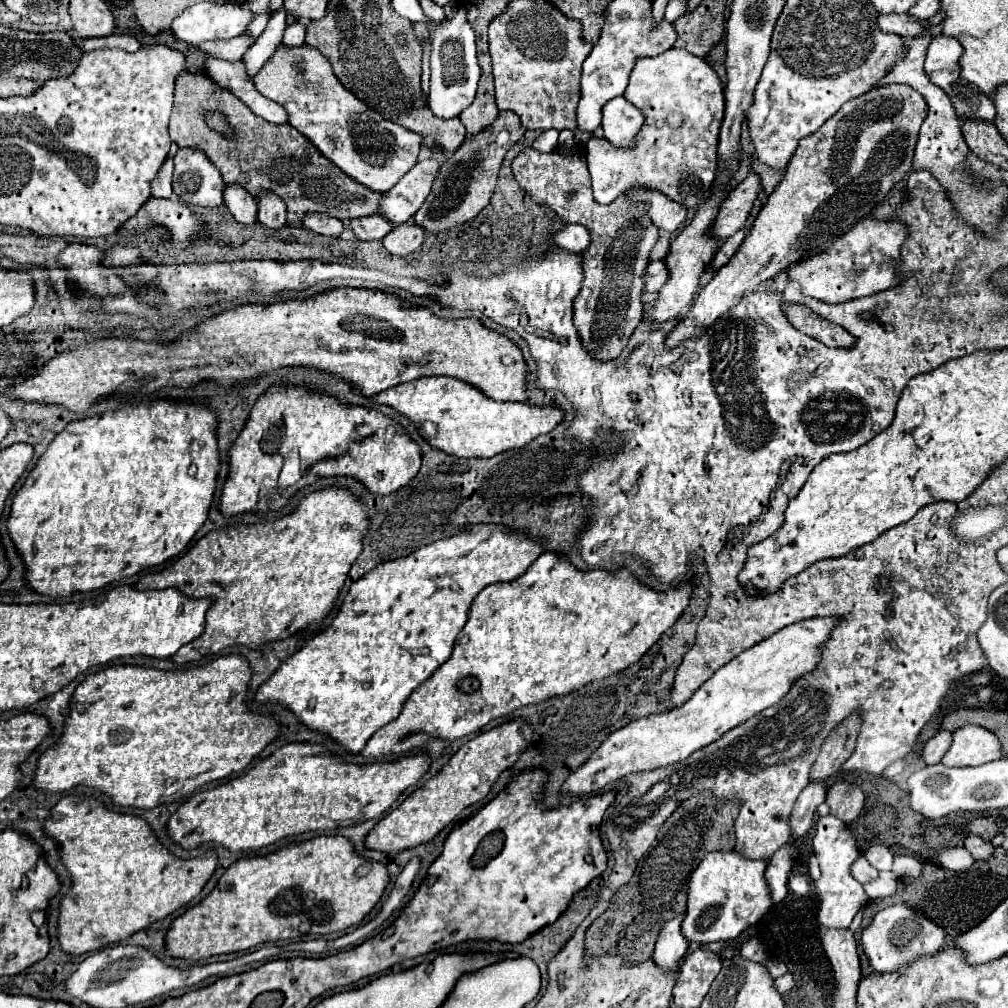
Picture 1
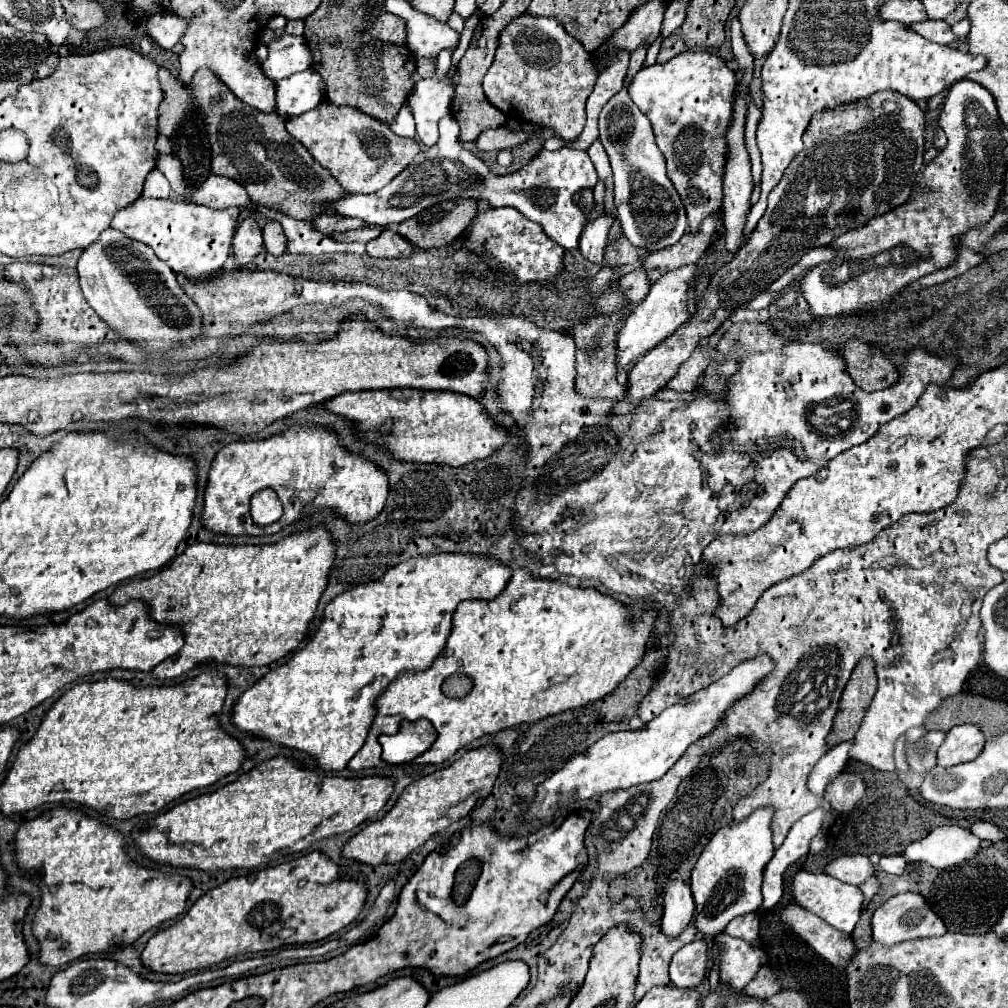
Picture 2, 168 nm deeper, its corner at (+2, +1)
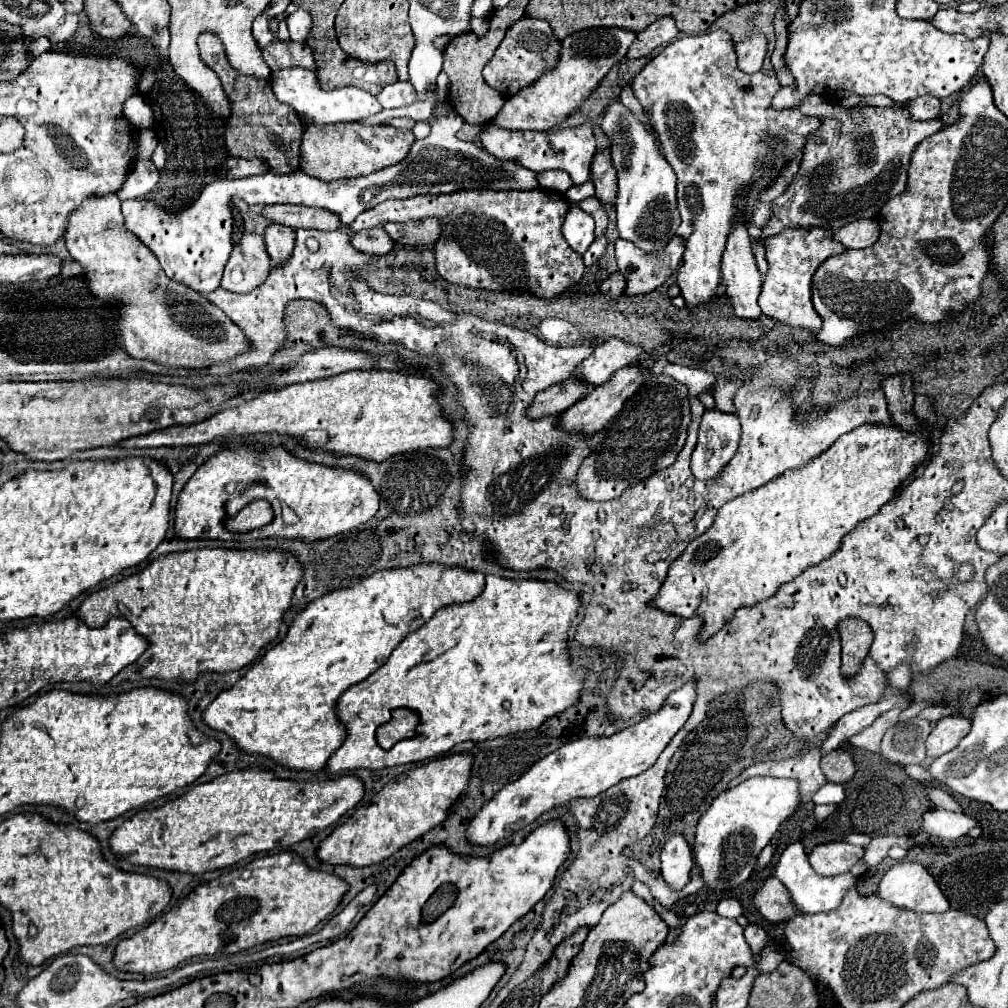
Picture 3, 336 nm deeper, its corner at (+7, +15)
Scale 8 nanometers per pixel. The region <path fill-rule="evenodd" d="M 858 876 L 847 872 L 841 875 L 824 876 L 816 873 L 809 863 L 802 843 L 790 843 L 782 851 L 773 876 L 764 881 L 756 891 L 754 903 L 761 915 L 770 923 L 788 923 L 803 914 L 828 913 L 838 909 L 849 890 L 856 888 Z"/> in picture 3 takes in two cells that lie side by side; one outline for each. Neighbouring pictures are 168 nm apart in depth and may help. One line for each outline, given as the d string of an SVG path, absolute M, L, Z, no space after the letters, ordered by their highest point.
M790 843L782 851L777 865L774 867L773 876L787 887L791 895L792 904L804 914L828 913L838 909L849 890L856 888L858 876L847 872L841 875L824 876L816 873L809 863L802 843Z
M774 876L765 880L756 891L754 903L761 915L772 924L788 923L792 918L804 914L792 904L787 887Z

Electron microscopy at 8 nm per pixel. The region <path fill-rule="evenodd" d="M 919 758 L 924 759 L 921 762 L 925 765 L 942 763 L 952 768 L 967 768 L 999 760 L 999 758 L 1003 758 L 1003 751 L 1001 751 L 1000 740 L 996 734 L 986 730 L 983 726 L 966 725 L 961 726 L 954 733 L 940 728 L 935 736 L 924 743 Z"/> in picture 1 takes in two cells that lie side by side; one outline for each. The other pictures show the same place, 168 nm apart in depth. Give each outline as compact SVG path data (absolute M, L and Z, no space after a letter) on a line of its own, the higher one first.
M961 726L953 733L952 745L941 763L952 768L981 766L1003 758L1000 740L983 726Z
M939 729L939 731L924 743L923 751L919 757L922 764L934 765L941 763L944 754L952 745L953 733L947 730Z

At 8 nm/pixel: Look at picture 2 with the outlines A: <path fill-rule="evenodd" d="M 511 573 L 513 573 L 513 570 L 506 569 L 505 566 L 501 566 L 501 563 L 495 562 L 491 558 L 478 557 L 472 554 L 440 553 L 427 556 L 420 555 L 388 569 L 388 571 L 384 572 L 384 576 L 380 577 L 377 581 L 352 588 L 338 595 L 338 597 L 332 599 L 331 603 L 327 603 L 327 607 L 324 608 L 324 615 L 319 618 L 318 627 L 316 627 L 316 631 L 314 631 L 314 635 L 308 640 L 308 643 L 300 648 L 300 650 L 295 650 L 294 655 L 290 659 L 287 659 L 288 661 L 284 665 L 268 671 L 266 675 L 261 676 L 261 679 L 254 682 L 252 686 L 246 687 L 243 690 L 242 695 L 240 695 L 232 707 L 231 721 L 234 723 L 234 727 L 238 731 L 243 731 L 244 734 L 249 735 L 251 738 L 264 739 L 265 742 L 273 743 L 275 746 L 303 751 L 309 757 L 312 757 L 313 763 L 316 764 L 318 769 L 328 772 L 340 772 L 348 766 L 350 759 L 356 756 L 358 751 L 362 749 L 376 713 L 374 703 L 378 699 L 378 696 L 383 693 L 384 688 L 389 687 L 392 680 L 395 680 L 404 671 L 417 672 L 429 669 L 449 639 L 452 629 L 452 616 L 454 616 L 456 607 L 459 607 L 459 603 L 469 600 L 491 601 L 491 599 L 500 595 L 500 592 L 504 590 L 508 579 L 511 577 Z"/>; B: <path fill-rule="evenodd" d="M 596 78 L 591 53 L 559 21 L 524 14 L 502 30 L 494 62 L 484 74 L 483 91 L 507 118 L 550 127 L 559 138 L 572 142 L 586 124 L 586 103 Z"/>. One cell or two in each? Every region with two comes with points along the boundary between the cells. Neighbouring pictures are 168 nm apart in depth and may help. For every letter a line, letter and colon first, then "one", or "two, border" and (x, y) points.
A: one
B: one

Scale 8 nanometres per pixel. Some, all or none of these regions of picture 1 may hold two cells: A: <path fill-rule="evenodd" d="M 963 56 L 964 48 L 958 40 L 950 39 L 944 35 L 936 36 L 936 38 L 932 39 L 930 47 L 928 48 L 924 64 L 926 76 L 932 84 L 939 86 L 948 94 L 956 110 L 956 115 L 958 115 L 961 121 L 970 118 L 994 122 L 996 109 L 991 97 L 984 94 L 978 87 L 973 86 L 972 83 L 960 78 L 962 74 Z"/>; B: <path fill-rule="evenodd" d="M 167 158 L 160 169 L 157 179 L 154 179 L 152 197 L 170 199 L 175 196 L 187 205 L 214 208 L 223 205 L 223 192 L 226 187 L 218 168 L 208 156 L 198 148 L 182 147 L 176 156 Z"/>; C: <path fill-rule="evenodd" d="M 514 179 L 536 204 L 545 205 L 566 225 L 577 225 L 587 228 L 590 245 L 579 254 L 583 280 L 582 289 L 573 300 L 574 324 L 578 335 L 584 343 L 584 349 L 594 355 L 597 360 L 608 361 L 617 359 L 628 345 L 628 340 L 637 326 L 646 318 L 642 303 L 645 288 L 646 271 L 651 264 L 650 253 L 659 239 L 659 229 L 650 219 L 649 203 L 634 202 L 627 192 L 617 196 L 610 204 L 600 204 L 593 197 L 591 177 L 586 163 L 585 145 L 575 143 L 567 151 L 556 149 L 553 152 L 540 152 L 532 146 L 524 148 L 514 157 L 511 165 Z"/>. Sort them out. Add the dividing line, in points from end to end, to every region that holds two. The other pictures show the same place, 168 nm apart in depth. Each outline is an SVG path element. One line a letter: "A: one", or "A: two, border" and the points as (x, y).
A: one
B: two, border (174, 160), (171, 180), (171, 188), (174, 195)
C: one

